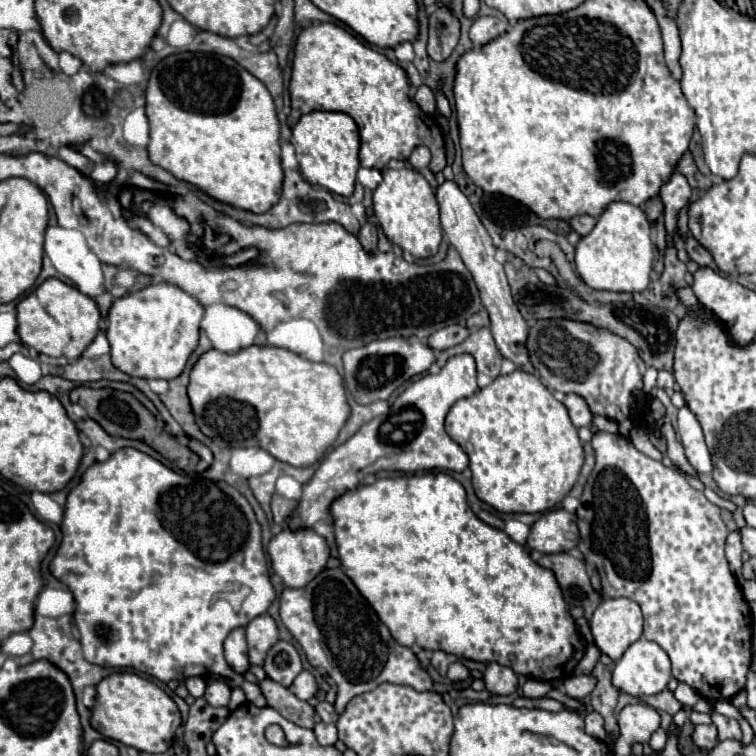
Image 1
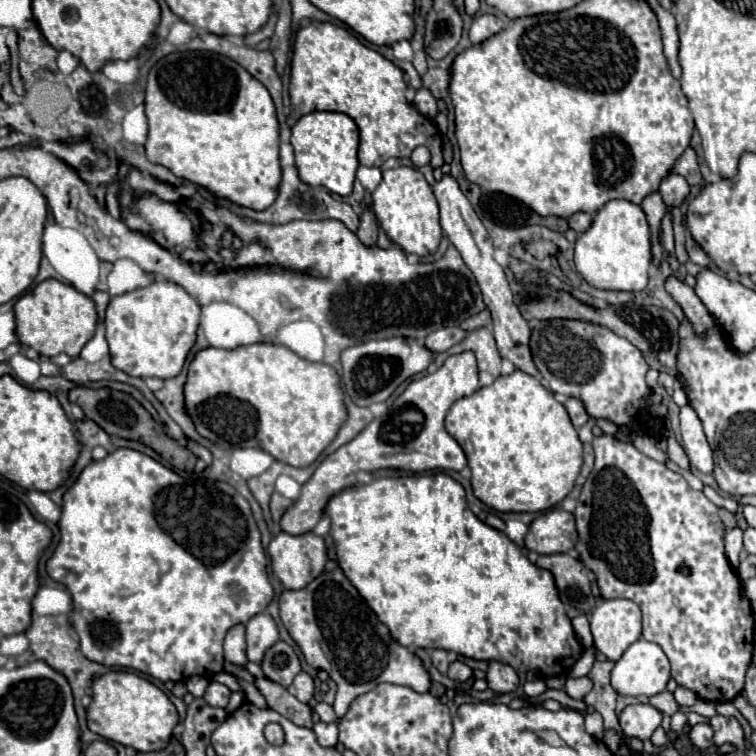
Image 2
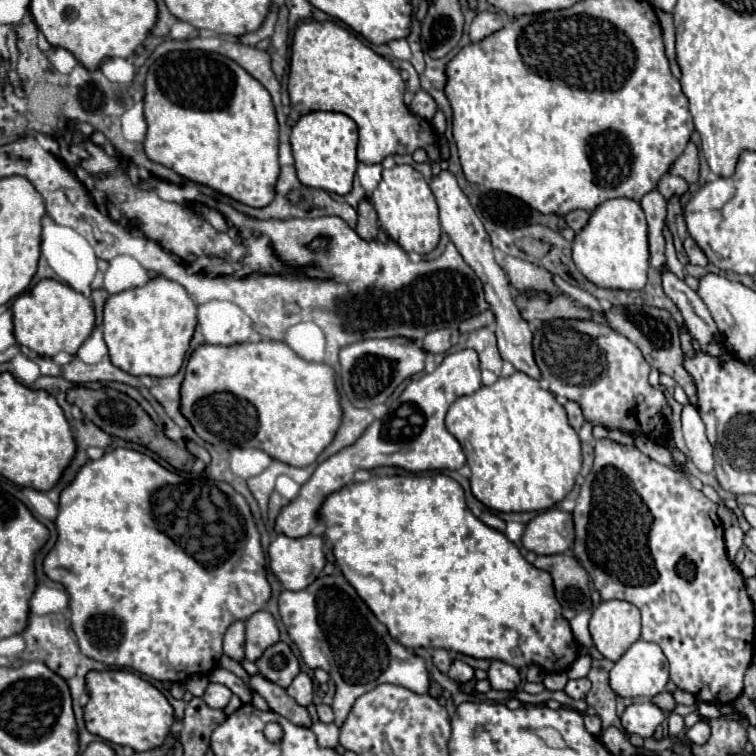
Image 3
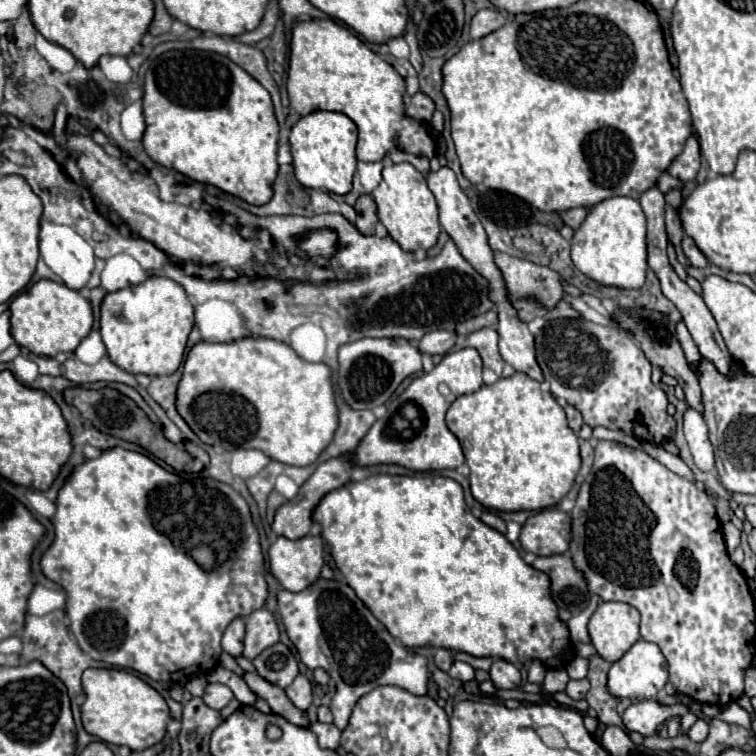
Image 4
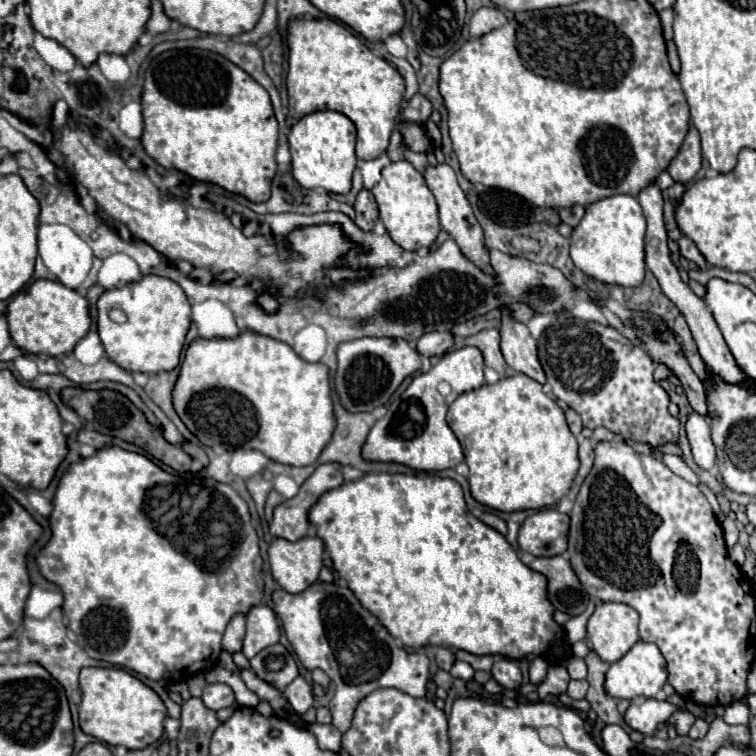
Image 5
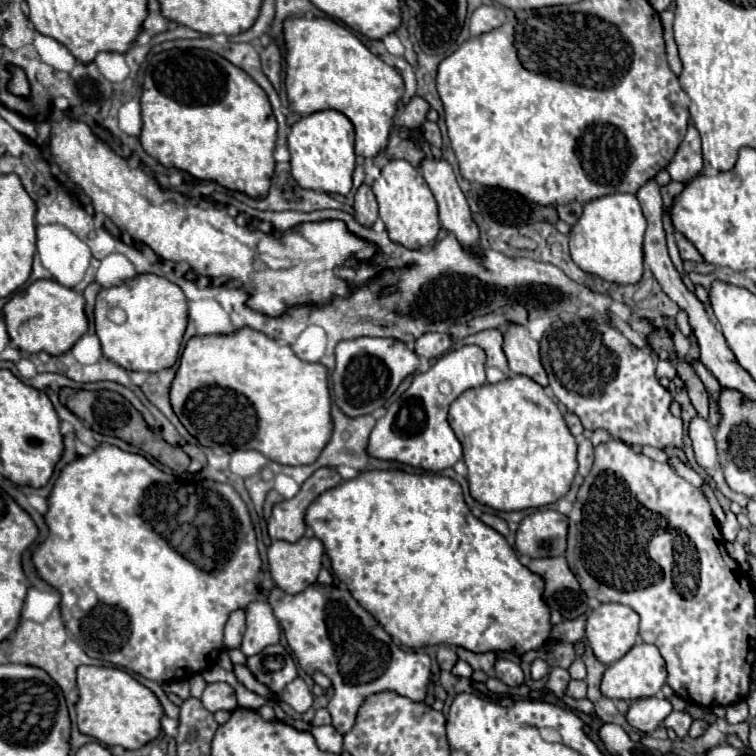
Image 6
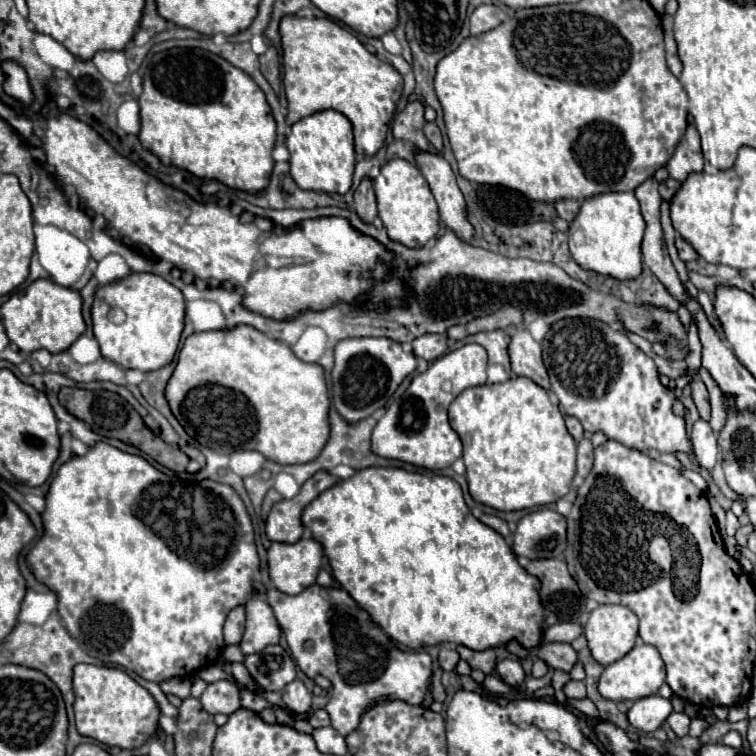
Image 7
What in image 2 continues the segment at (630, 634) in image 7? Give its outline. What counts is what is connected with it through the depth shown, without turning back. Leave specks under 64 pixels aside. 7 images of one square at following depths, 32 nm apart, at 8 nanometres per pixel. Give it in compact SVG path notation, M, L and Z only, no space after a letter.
M602 600L590 616L590 628L596 650L616 662L642 636L642 614L632 600Z

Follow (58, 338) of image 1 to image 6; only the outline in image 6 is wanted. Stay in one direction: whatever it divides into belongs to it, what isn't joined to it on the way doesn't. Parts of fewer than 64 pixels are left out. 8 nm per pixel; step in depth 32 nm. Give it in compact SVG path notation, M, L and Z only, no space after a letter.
M36 280L24 292L16 292L10 302L6 302L2 316L8 326L10 340L26 354L48 352L50 356L60 356L70 352L80 336L88 330L88 318L84 312L86 300L80 292L64 288L56 280Z

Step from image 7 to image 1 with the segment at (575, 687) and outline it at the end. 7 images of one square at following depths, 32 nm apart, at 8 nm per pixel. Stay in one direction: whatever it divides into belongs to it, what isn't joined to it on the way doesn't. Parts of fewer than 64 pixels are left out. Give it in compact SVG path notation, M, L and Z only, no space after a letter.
M580 674L580 676L570 676L564 680L564 692L570 696L570 698L586 698L596 686L596 678L592 674Z

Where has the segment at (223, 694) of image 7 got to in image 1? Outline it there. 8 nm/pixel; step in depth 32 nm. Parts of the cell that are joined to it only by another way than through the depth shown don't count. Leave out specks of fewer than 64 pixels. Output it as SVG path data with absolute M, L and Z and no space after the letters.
M212 682L212 684L208 684L204 698L210 706L228 706L230 686L224 682Z

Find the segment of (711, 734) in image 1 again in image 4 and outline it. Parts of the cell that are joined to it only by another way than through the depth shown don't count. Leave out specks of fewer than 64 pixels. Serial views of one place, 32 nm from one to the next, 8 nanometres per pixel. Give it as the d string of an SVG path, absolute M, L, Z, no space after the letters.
M698 720L692 728L690 728L690 740L694 742L704 742L708 736L708 724L704 720Z

